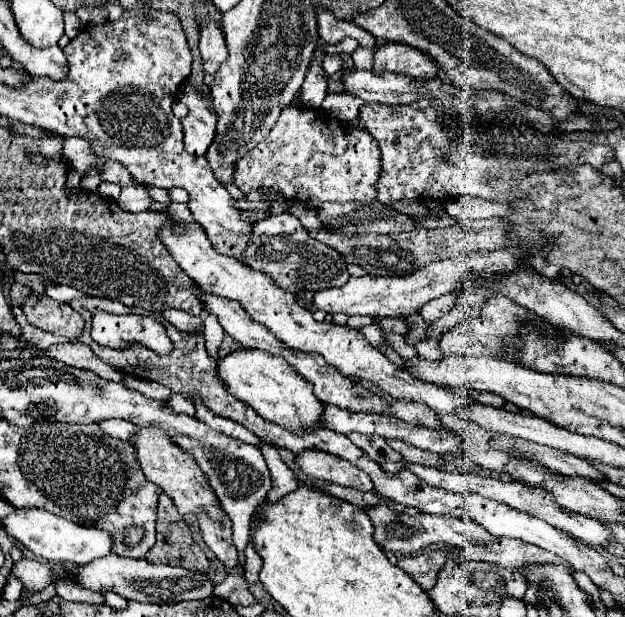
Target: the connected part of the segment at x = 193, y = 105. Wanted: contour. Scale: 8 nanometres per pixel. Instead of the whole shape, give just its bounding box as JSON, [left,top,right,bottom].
[179,84,215,156]

